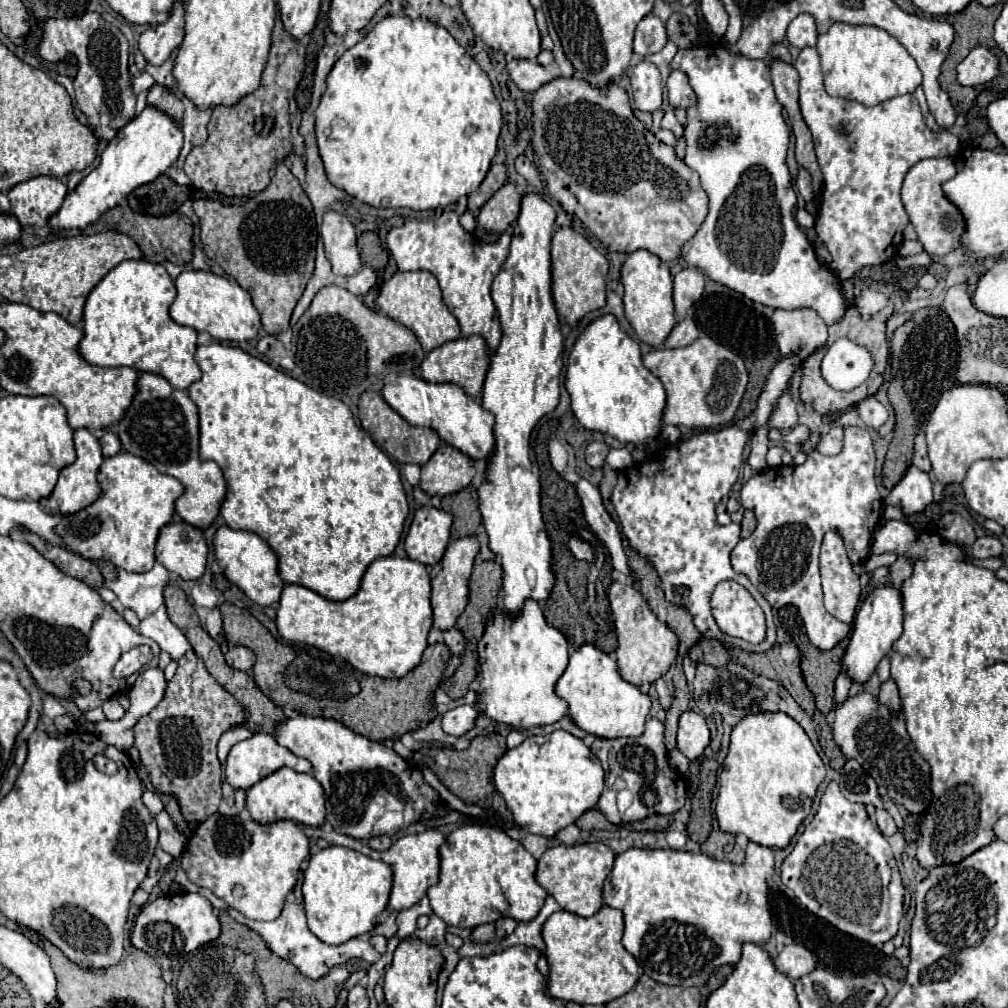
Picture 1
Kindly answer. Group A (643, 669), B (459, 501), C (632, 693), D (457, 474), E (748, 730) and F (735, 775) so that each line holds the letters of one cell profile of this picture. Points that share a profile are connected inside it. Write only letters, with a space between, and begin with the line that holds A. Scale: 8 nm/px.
A
B
C
D
E F

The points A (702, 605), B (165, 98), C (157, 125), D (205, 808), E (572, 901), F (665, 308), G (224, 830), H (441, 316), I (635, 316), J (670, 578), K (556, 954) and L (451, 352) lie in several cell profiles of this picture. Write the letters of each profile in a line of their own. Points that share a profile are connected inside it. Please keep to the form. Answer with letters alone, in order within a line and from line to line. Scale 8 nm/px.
A J
B
C
D
E
F I
G
H
K
L

